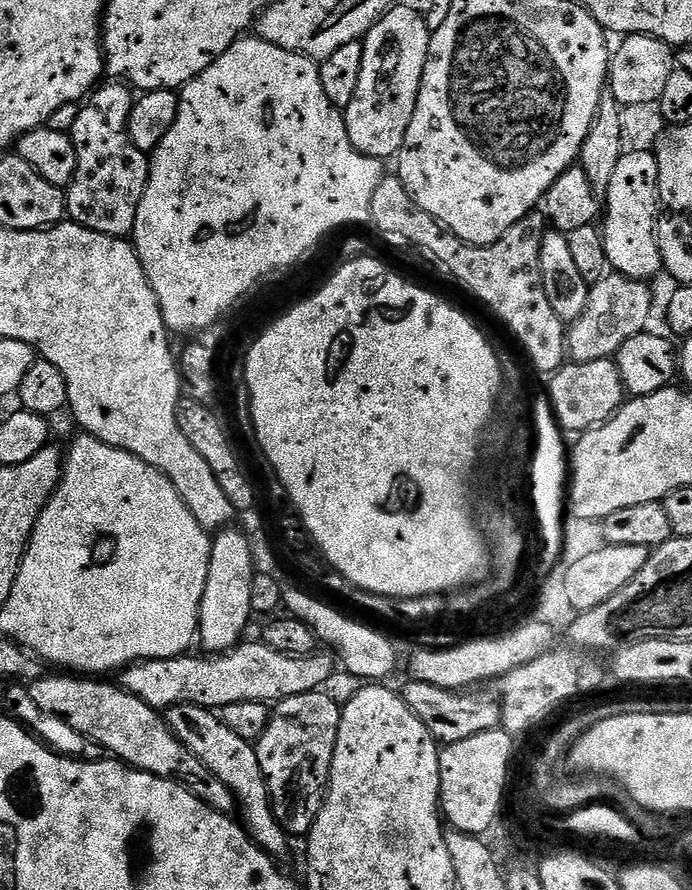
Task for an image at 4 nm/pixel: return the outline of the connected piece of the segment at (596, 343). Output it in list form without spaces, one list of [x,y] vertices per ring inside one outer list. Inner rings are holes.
[[[610,274],[602,282],[591,285],[586,310],[567,329],[567,355],[578,364],[615,357],[622,345],[649,327],[652,292],[648,287],[643,280],[631,280],[619,274]]]

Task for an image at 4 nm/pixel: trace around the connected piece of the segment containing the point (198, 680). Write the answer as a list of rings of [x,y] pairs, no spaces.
[[[241,642],[226,652],[207,658],[192,655],[130,664],[119,673],[118,683],[121,688],[142,698],[142,702],[157,710],[167,710],[175,704],[193,704],[199,708],[219,710],[234,702],[279,702],[294,694],[315,692],[323,689],[334,671],[328,656],[292,656],[272,649],[263,642]]]

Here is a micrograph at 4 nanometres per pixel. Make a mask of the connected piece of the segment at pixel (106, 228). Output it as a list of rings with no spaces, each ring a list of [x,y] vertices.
[[[101,83],[83,101],[70,133],[78,166],[66,189],[67,215],[84,228],[121,238],[131,233],[134,218],[138,218],[138,202],[142,202],[146,190],[150,163],[149,153],[138,150],[128,138],[128,119],[133,103],[134,92],[129,85]]]

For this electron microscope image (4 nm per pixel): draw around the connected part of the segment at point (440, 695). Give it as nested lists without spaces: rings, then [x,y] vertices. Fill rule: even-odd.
[[[409,679],[407,683],[408,685],[402,688],[406,706],[410,706],[410,710],[419,718],[422,726],[426,726],[426,730],[430,730],[432,737],[441,745],[462,742],[465,738],[474,738],[474,734],[495,732],[501,727],[501,705],[495,699],[492,701],[488,696],[472,696],[476,694],[465,694],[463,691],[451,692],[442,686],[430,686],[430,682],[421,680]]]

